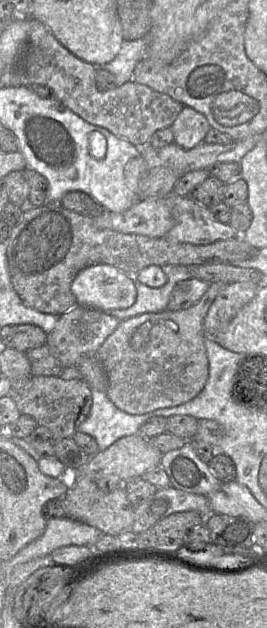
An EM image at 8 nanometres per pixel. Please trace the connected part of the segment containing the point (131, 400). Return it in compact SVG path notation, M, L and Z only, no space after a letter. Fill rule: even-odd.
M210 284L202 298L187 309L145 313L125 319L98 348L95 355L108 377L106 394L118 409L142 415L184 404L203 390L208 379L203 322L217 294L226 285Z

